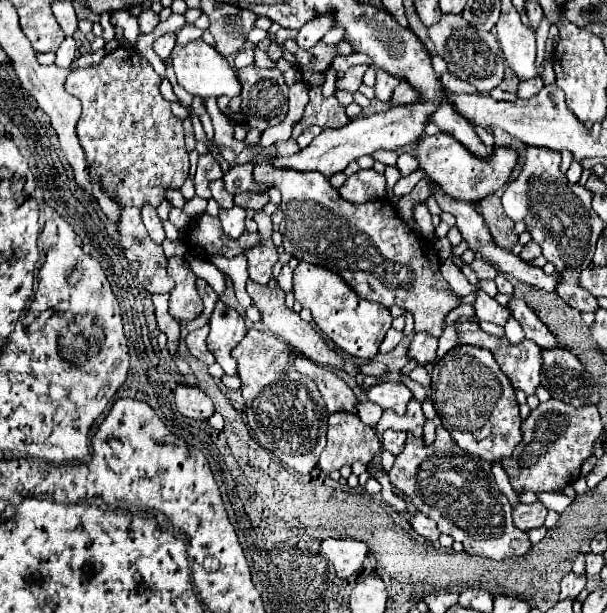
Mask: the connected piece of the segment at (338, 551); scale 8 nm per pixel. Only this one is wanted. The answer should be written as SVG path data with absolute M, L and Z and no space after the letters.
M325 539L321 551L333 563L339 579L347 579L359 573L363 559L367 557L367 545L355 539Z

